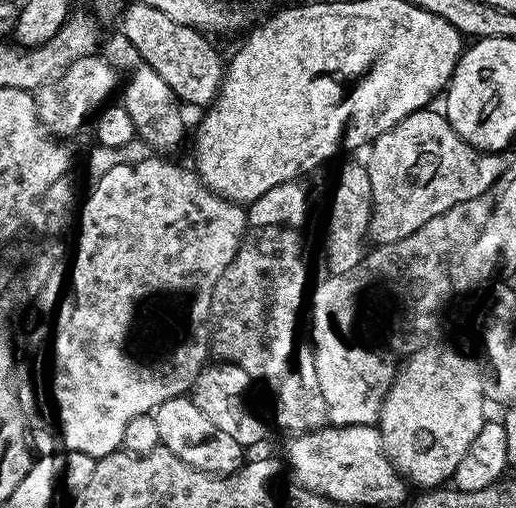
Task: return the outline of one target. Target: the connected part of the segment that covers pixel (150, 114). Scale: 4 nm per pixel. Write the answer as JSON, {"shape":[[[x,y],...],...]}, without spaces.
{"shape":[[[115,35],[105,41],[102,42],[101,53],[107,58],[108,63],[119,71],[131,69],[131,74],[125,77],[125,84],[121,89],[121,104],[125,111],[129,111],[129,119],[133,119],[138,140],[144,145],[150,145],[152,150],[160,154],[174,154],[171,152],[182,143],[183,136],[187,133],[187,121],[183,118],[184,106],[173,91],[173,87],[169,87],[169,83],[165,83],[165,79],[161,79],[161,75],[157,75],[153,67],[143,64],[141,55],[137,55],[137,47],[133,47],[129,39]]]}

